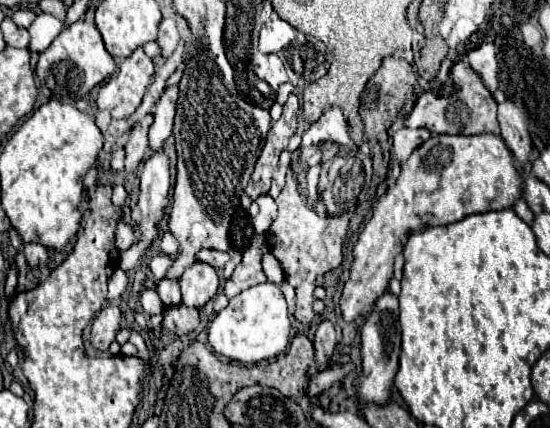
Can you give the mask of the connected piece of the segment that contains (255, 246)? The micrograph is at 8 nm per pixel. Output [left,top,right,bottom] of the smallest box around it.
[223,236,267,298]

